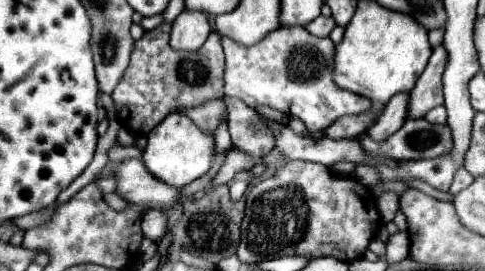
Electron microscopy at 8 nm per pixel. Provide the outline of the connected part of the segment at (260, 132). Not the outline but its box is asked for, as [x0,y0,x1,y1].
[223,97,273,157]

